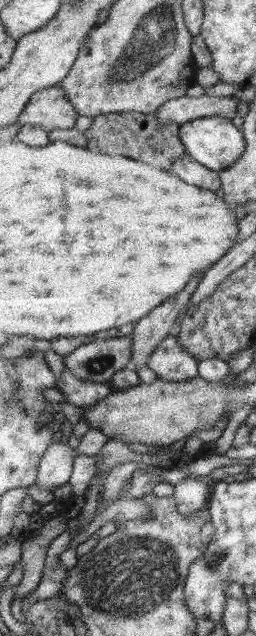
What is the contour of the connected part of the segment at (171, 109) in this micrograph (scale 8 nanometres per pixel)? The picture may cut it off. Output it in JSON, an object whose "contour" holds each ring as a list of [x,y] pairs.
{"contour":[[[187,95],[175,98],[164,103],[153,115],[164,124],[184,124],[191,120],[222,115],[233,118],[236,115],[240,99],[236,97],[212,97],[203,95],[190,97]]]}

